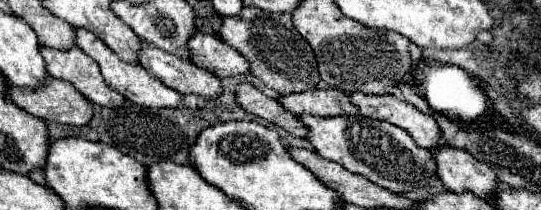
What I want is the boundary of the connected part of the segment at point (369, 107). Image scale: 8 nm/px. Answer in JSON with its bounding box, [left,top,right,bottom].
[350,92,442,150]

